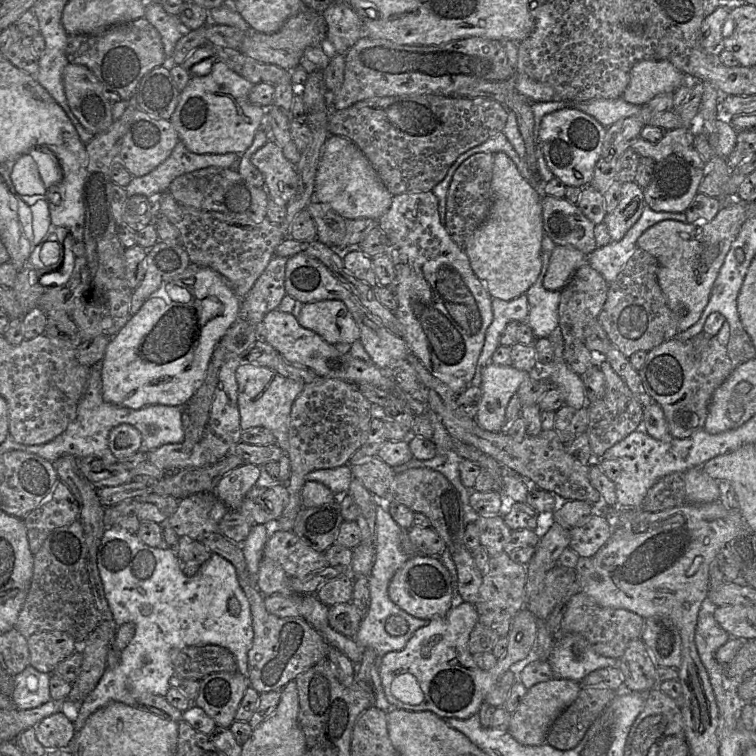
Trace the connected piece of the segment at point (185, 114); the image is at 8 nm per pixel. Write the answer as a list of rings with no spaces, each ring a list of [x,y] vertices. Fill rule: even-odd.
[[[215,61],[210,68],[209,73],[205,75],[193,75],[187,84],[187,86],[181,90],[178,105],[170,117],[170,121],[177,132],[180,142],[191,152],[196,154],[225,154],[225,153],[236,153],[243,154],[252,144],[255,134],[259,129],[263,130],[263,118],[267,113],[267,109],[259,105],[252,104],[249,100],[249,94],[254,84],[244,77],[237,74],[235,71],[230,69],[224,62]]]

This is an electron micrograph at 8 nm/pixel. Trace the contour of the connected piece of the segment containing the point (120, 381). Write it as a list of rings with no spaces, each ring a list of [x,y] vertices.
[[[190,263],[182,274],[175,276],[171,283],[185,288],[191,295],[190,300],[188,302],[174,301],[169,297],[167,289],[166,291],[159,290],[142,305],[136,314],[130,316],[127,323],[117,332],[115,336],[111,338],[111,341],[107,345],[104,357],[102,359],[103,366],[101,373],[102,397],[105,402],[130,409],[141,409],[145,406],[154,404],[183,407],[202,385],[206,376],[208,365],[217,344],[220,342],[228,328],[239,317],[242,299],[234,293],[232,288],[228,285],[220,273],[209,267],[198,266],[194,263]]]

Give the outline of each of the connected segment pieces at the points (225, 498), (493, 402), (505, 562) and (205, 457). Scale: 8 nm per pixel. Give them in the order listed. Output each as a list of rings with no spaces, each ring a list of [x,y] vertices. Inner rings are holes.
[[[243,463],[218,482],[213,494],[230,510],[238,510],[247,492],[256,484],[259,477],[259,466]]]
[[[489,362],[483,371],[481,390],[482,400],[476,415],[480,427],[492,432],[506,428],[506,409],[521,383],[529,372],[513,366],[496,365]]]
[[[505,551],[491,557],[489,570],[483,575],[479,596],[474,603],[479,616],[492,610],[504,610],[514,617],[525,608],[527,606],[527,572],[527,564],[512,560]]]
[[[234,357],[221,366],[209,419],[200,443],[194,448],[189,458],[189,466],[202,467],[207,464],[215,464],[227,456],[232,447],[241,442],[242,430],[240,428],[240,413],[238,409],[236,370],[242,362],[242,357]]]

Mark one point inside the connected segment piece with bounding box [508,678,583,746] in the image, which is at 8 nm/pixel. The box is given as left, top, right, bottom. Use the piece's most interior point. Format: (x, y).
(544, 702)

